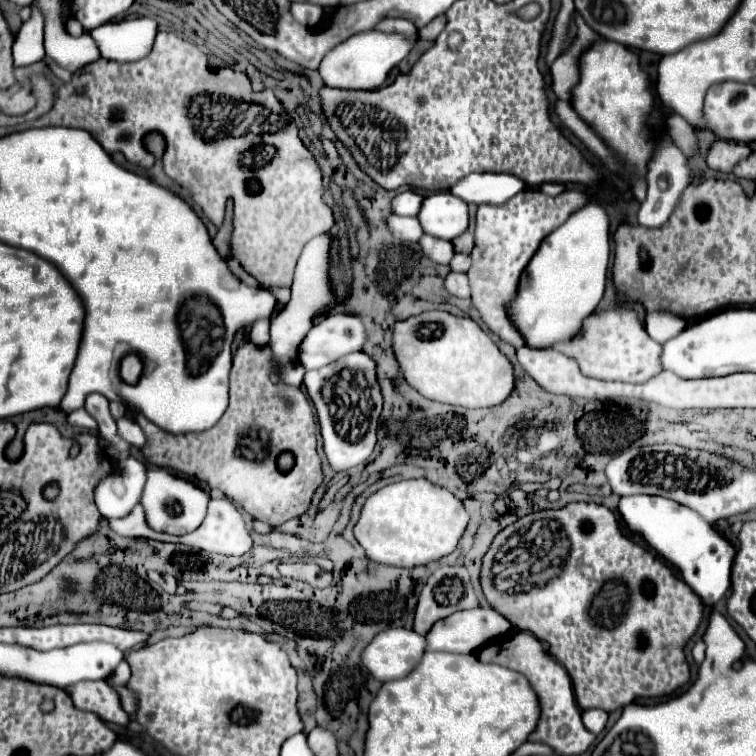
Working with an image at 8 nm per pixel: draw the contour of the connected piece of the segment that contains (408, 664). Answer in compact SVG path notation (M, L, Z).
M388 628L380 632L364 650L364 666L380 680L398 680L408 676L426 650L426 638L408 628Z

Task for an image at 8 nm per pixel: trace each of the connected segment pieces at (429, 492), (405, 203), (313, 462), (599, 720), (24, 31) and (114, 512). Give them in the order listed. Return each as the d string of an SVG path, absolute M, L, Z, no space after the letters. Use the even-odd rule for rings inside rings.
M416 478L388 484L372 494L354 526L354 536L370 560L412 568L452 554L466 530L464 524L468 526L468 512L460 498L426 478Z
M406 190L406 192L400 192L392 200L392 210L398 216L418 216L420 206L422 206L422 200L424 200L422 194L418 194L414 190Z
M246 342L236 350L232 362L230 406L218 424L206 432L174 436L144 420L144 416L136 416L136 422L148 438L148 444L142 452L150 464L180 470L186 476L192 474L210 488L222 490L256 520L276 528L296 516L302 516L308 510L316 488L324 482L322 460L316 452L316 408L300 386L280 386L270 380L270 376L278 372L278 362L268 346ZM286 400L292 400L292 408L286 404ZM256 440L268 444L268 454L262 458L242 452L252 450L248 448L248 442L256 444ZM282 452L294 454L294 468L288 472L280 472L276 464Z
M594 708L594 710L584 710L582 712L582 722L592 734L600 734L606 726L606 720L608 720L608 714L604 710Z
M32 4L32 18L22 24L14 40L14 66L28 66L44 60L44 18Z
M130 457L118 462L118 474L102 480L96 488L96 506L104 518L124 518L140 504L146 484L146 467L142 461Z

